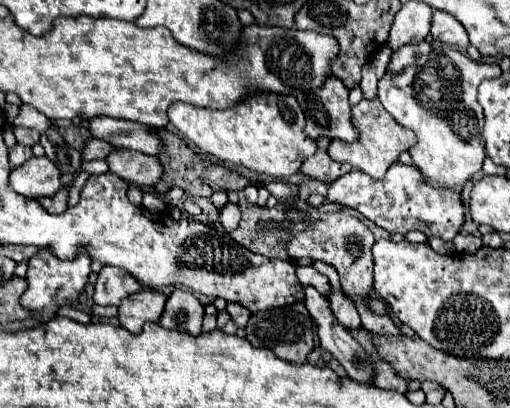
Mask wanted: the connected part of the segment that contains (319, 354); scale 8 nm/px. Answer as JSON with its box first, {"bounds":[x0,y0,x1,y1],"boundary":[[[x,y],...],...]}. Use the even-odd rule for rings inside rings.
{"bounds":[307,347,345,377],"boundary":[[[315,347],[309,355],[307,355],[307,363],[311,365],[319,365],[319,367],[331,367],[339,377],[345,377],[345,369],[337,363],[337,359],[333,355],[329,355],[329,351],[323,351],[323,347]]]}

